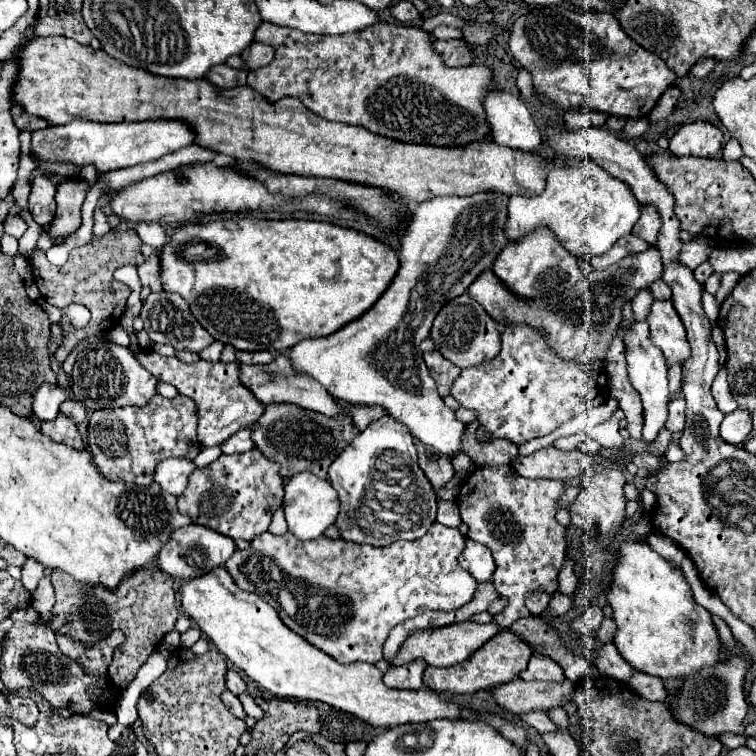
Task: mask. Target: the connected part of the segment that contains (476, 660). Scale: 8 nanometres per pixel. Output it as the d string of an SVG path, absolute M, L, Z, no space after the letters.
M502 630L494 638L490 638L482 648L478 648L468 660L464 660L456 666L450 666L450 668L428 666L424 672L424 686L428 686L430 690L436 690L436 692L474 694L474 692L488 690L488 688L494 688L498 684L506 684L506 682L518 678L520 672L526 670L530 656L532 656L532 650L522 638L518 638L510 630Z

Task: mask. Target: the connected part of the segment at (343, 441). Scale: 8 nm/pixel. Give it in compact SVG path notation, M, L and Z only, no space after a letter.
M292 404L266 406L264 416L258 420L258 424L250 426L250 430L252 430L252 440L256 448L260 448L266 458L278 462L280 476L288 476L288 478L304 470L316 474L318 478L326 478L330 464L358 434L358 430L350 424L350 420L342 416L328 418L318 412L302 410Z

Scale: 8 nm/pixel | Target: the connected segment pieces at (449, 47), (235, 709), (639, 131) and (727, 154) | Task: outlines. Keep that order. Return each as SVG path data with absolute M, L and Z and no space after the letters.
M434 40L434 50L446 66L470 66L474 62L472 46L466 40Z
M224 692L222 694L222 702L224 702L224 706L236 716L236 718L246 718L246 712L244 712L244 706L242 706L242 702L238 700L238 696L234 696L232 692Z
M646 117L644 118L629 118L623 132L625 137L630 140L635 137L640 137L649 127L650 123Z
M732 138L724 144L722 154L724 154L724 158L742 158L742 156L744 156L742 146L738 144L738 140L732 140Z

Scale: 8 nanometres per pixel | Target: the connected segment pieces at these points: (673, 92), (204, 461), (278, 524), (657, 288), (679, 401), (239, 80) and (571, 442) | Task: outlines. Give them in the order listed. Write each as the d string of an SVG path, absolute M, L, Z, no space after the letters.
M676 84L670 86L670 88L664 92L664 96L658 100L656 108L650 112L650 120L656 122L656 120L660 120L660 118L670 116L672 108L674 108L674 104L676 104L676 100L678 100L678 96L680 96L680 88L678 88Z
M216 446L216 448L202 448L202 450L198 452L198 456L194 458L194 464L196 464L198 468L204 468L204 466L212 464L220 454L222 454L222 450L220 450L218 446Z
M283 506L274 512L268 531L276 535L282 535L288 531Z
M654 280L654 282L650 284L650 294L654 296L654 300L670 300L670 298L672 298L670 288L668 288L662 280Z
M676 396L670 402L670 418L668 418L666 428L670 432L680 434L684 430L684 426L686 426L686 400L682 396Z
M220 64L220 66L214 66L210 70L210 76L206 76L212 84L216 84L218 88L238 88L238 86L244 86L246 84L246 70L236 70L236 68L230 68L226 64Z
M576 434L576 436L564 436L564 438L558 438L558 440L554 442L554 448L558 448L558 450L574 450L582 440L584 440L582 434Z

